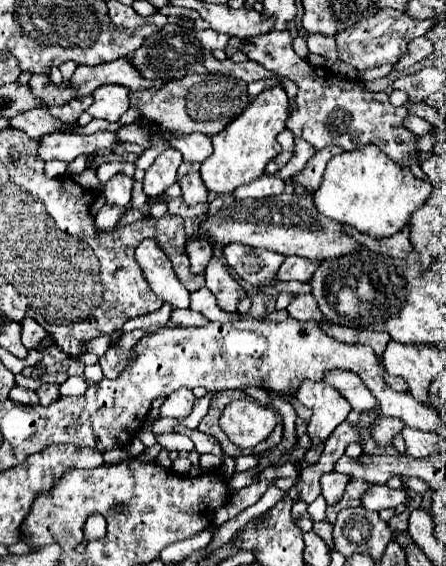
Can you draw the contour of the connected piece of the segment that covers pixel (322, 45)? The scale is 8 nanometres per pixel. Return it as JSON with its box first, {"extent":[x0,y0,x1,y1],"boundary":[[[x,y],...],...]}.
{"extent":[304,33,338,65],"boundary":[[[304,33],[304,39],[308,43],[310,53],[318,53],[318,55],[326,57],[328,65],[338,61],[338,51],[336,51],[334,37],[326,37],[326,35],[320,35],[320,33]]]}

